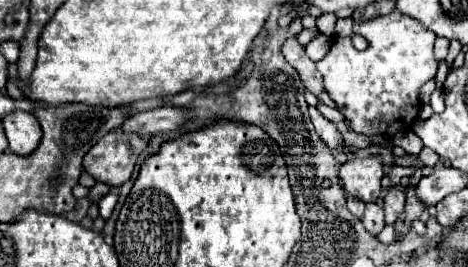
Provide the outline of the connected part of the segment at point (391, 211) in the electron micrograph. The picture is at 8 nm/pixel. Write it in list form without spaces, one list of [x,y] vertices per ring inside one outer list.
[[[390,189],[388,195],[384,197],[384,211],[386,211],[386,225],[394,225],[394,221],[400,217],[404,211],[406,203],[406,193],[400,189]]]

